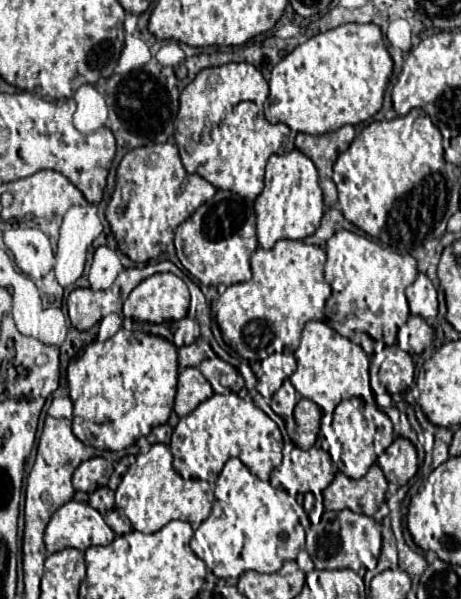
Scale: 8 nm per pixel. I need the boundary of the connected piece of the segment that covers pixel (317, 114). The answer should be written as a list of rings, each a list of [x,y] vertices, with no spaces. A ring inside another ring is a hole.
[[[347,23],[329,29],[295,47],[273,67],[265,117],[269,123],[285,123],[293,133],[309,135],[325,135],[343,125],[359,125],[381,109],[391,71],[393,59],[379,25]]]

